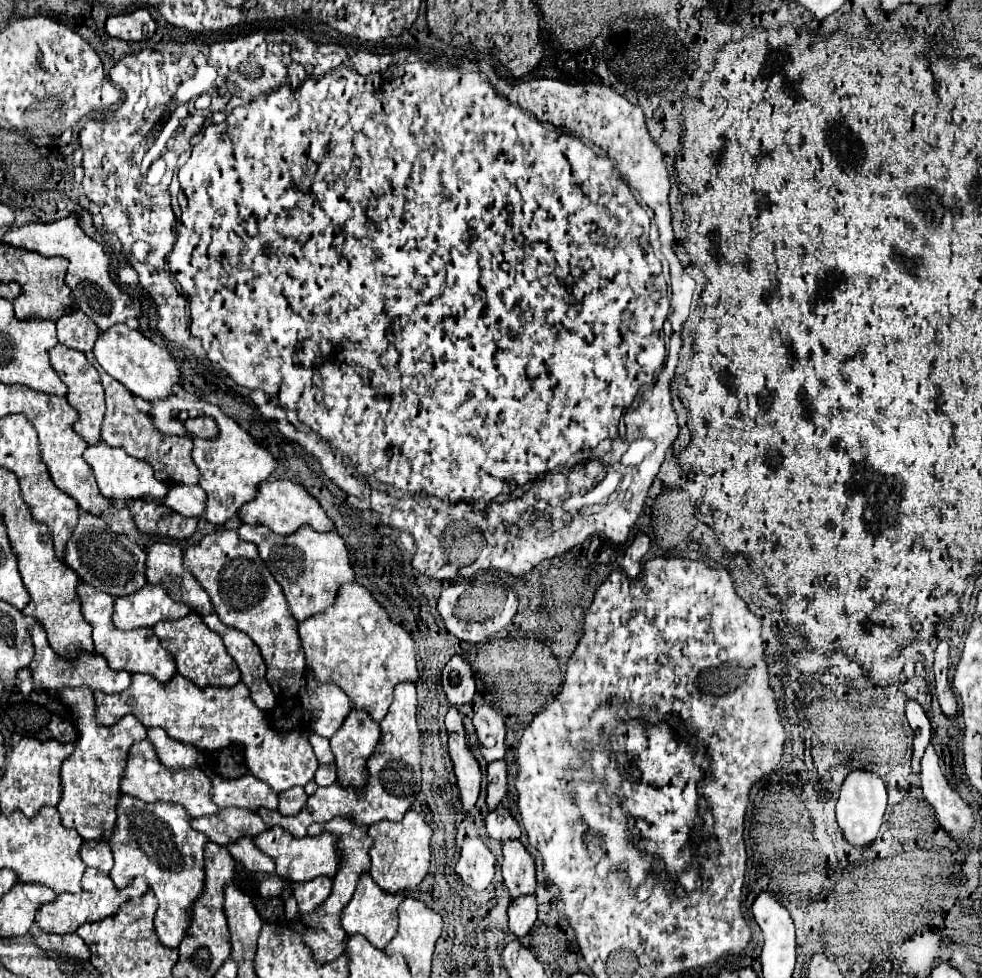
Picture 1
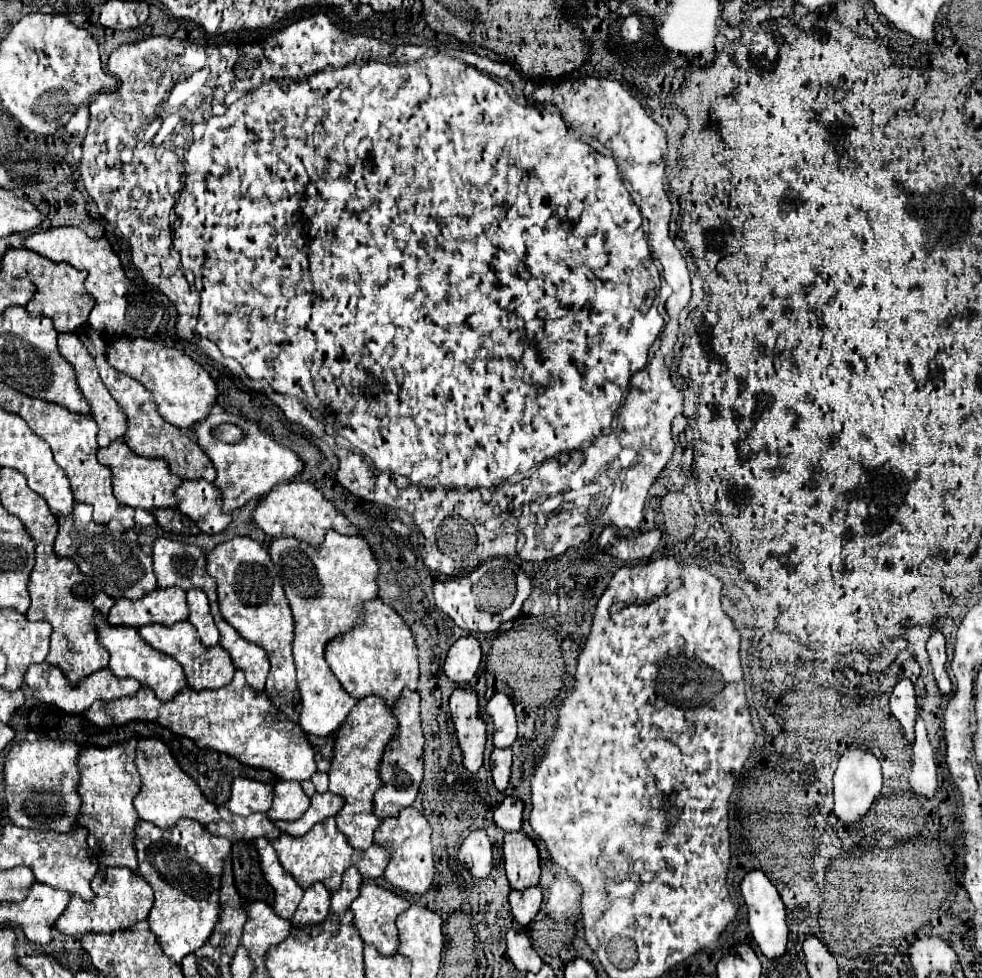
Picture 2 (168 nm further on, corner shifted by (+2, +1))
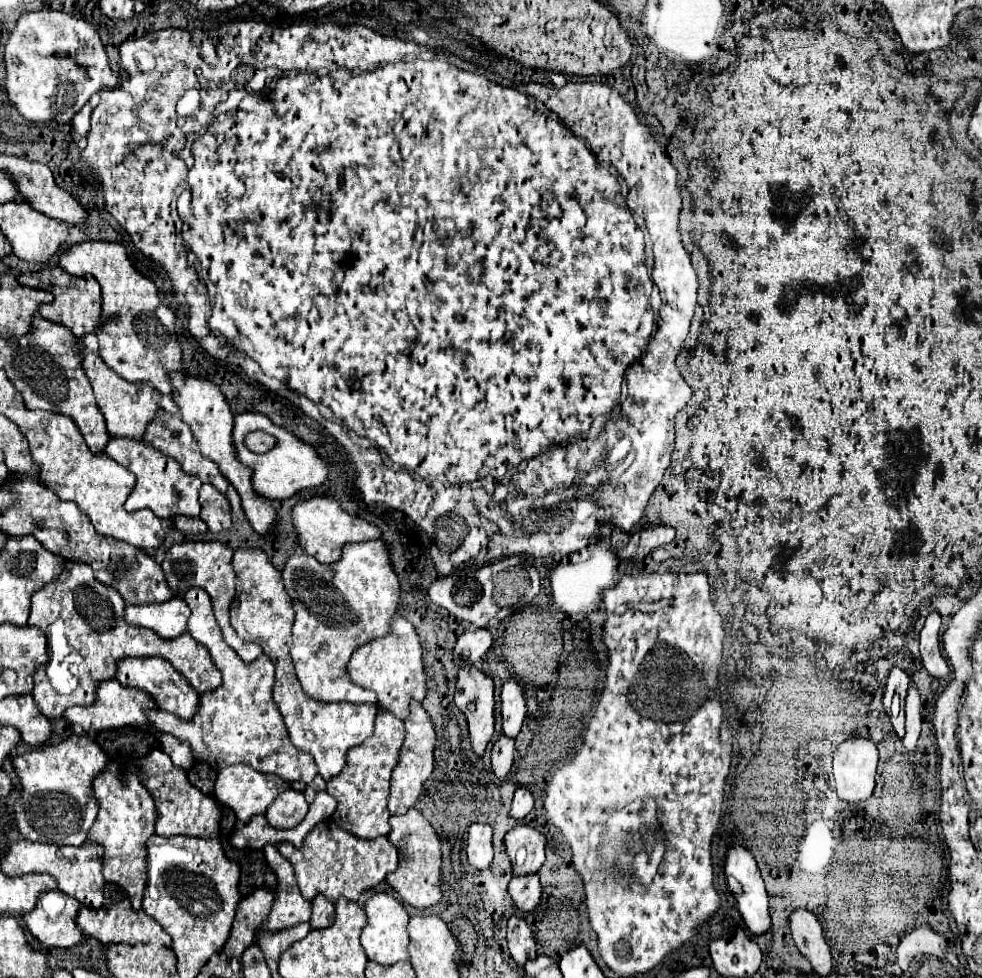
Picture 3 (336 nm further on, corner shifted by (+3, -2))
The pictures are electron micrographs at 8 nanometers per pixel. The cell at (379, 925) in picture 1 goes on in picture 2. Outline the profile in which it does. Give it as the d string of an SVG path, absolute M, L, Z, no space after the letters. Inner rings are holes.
M365 882L361 886L359 896L351 902L351 914L353 914L353 926L359 930L359 936L363 938L363 942L375 944L375 948L381 954L395 954L397 946L399 946L399 938L397 938L397 928L395 928L395 920L397 916L409 908L409 900L405 900L403 896L395 894L393 890L387 890L375 882Z

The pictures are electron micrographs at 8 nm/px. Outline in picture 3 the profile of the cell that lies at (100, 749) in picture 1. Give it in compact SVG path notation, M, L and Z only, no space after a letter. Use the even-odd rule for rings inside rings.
M106 769L94 779L94 797L98 801L98 817L88 833L88 839L104 847L104 877L120 885L130 901L132 909L142 909L142 897L146 889L146 841L154 835L156 807L150 793L126 769Z

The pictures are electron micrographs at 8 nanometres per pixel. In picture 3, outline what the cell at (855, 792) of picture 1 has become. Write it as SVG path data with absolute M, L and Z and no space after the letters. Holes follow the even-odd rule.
M852 737L834 751L838 797L848 803L866 801L874 793L878 749L866 737Z

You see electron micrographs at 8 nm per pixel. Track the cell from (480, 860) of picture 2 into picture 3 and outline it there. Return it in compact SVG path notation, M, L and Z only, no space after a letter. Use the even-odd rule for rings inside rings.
M472 823L468 831L468 861L476 869L488 869L494 849L492 849L492 827L486 823Z

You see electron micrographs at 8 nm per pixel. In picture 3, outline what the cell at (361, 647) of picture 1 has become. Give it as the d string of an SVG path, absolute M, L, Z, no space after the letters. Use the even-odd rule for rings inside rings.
M394 615L392 631L386 637L370 641L354 651L348 663L348 673L352 681L360 687L372 689L378 697L378 705L386 707L392 715L400 717L402 721L406 721L408 717L410 699L422 703L426 697L426 673L422 665L420 637L412 623L400 615Z

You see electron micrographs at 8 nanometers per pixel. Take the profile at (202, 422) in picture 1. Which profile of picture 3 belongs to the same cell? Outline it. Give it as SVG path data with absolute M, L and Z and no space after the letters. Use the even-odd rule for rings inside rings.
M254 431L246 437L246 445L250 451L254 453L268 453L270 449L274 449L276 445L276 439L264 431Z

